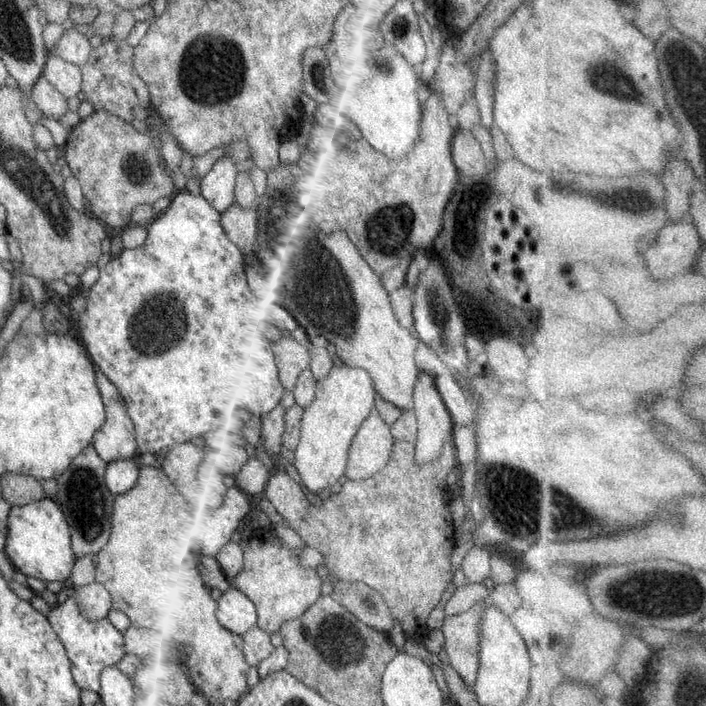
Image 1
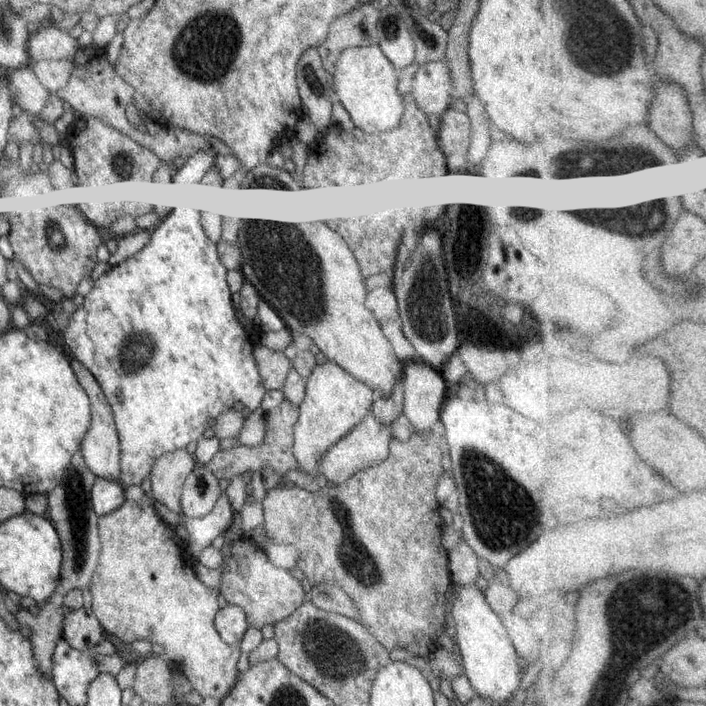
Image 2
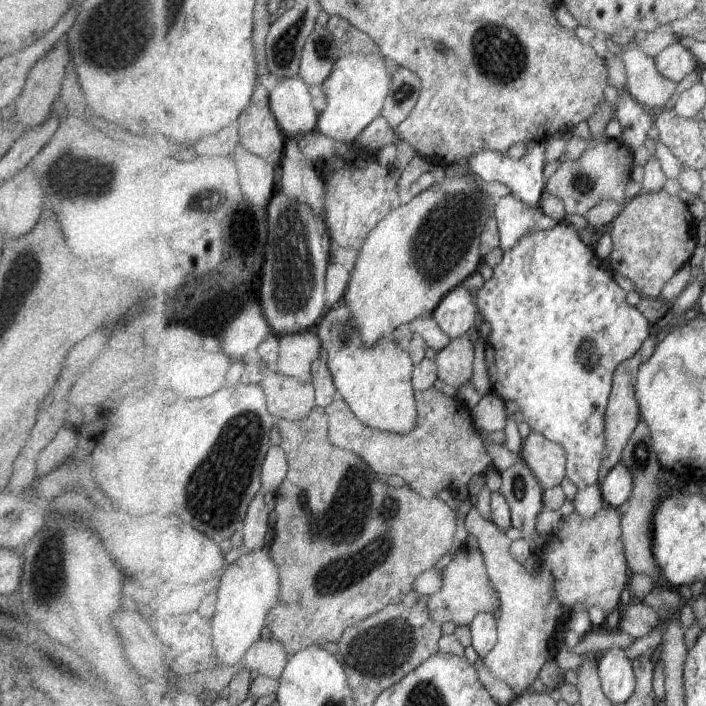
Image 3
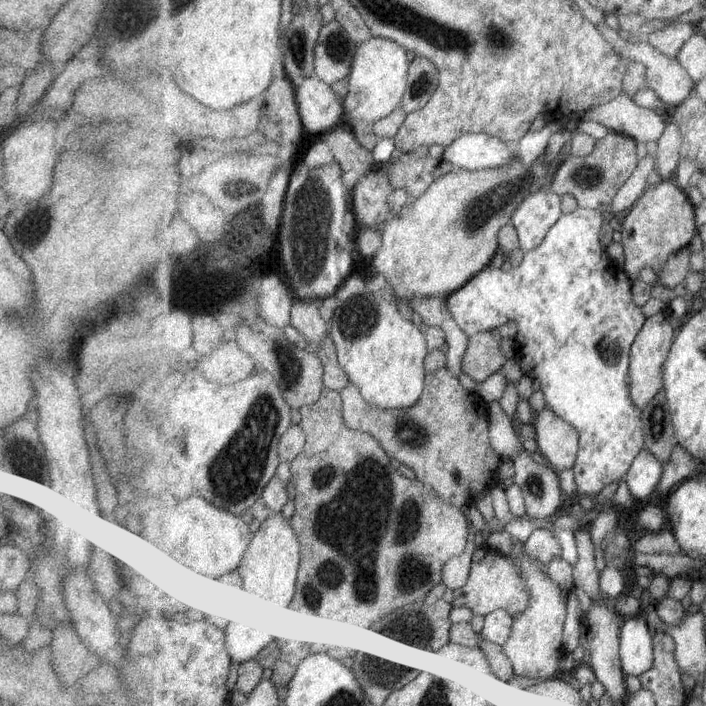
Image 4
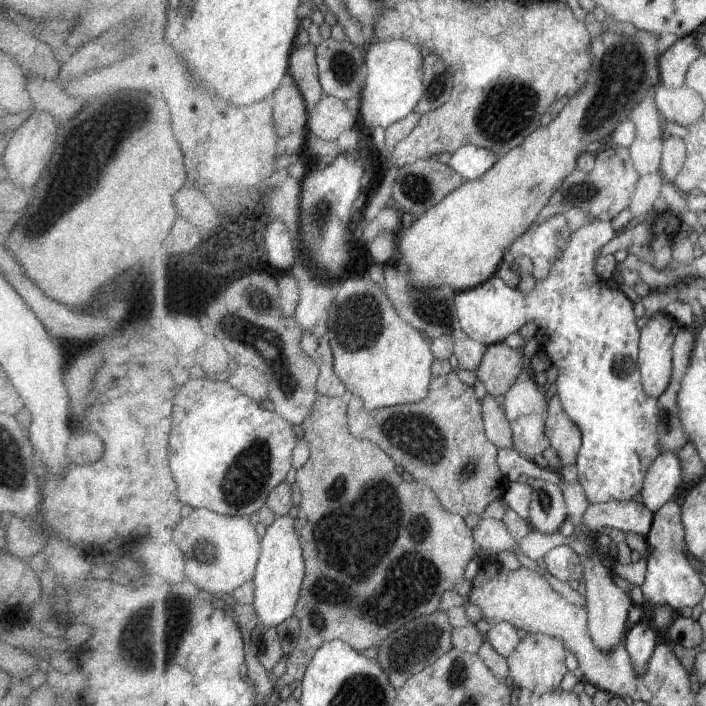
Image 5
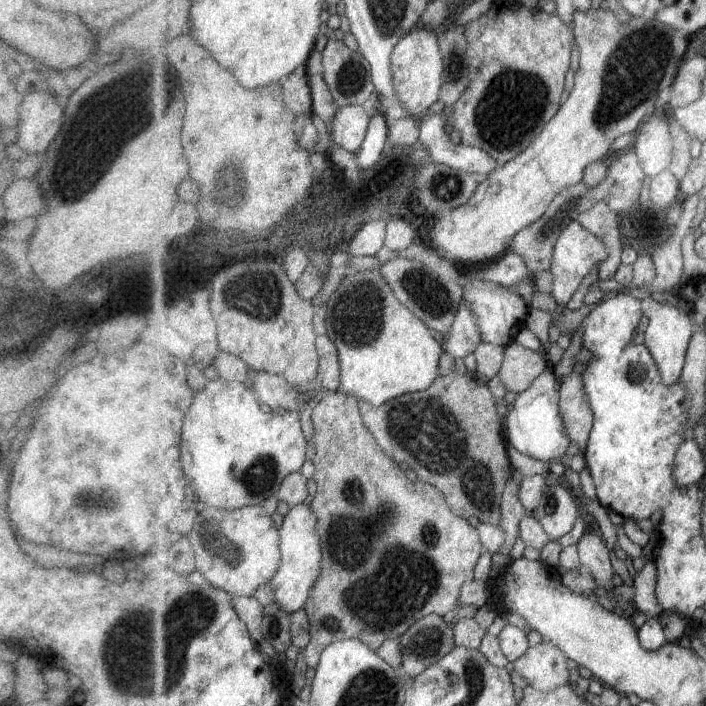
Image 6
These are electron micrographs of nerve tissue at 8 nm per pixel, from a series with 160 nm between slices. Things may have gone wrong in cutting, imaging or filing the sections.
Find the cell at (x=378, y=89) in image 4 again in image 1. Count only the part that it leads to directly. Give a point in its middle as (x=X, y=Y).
(x=381, y=103)

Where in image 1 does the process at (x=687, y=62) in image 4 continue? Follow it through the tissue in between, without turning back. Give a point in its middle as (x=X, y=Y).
(x=73, y=47)

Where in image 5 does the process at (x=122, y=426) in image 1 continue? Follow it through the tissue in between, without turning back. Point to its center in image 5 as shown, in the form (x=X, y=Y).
(x=658, y=337)

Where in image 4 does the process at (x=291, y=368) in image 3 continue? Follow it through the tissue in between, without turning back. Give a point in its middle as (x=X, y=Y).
(x=307, y=320)

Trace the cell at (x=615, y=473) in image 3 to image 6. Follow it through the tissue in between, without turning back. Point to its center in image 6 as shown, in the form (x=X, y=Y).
(x=690, y=467)

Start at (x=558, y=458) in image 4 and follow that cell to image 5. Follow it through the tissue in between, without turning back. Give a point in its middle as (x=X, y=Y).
(x=565, y=435)

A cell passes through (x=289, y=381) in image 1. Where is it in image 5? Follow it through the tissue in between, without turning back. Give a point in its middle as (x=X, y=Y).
(x=502, y=365)

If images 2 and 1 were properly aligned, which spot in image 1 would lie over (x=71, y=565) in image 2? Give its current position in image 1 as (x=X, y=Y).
(x=71, y=545)

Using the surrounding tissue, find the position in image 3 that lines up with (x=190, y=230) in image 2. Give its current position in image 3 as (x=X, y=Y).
(x=515, y=220)

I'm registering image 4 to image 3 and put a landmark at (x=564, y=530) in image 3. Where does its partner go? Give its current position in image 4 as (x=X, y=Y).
(x=568, y=519)

